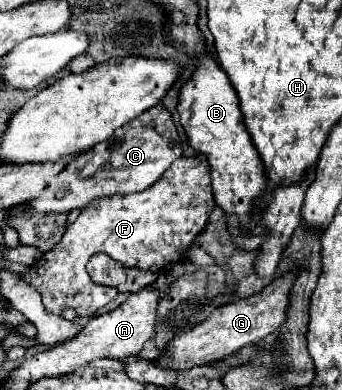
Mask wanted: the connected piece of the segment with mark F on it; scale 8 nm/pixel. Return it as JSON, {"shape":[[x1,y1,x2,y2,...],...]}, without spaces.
{"shape":[[205,155,181,157,163,173,159,183,153,183,139,195,95,199,69,225,61,243,31,265,23,279,41,293,47,311,55,311,57,315,63,307,73,307,81,317,89,317,117,297,117,289,99,285,87,275,85,265,91,255,105,251,127,267,137,265,145,271,161,271,169,263,179,261,191,247,195,237,205,229,213,207,215,201]]}

